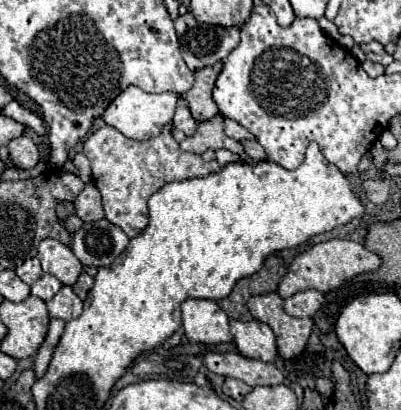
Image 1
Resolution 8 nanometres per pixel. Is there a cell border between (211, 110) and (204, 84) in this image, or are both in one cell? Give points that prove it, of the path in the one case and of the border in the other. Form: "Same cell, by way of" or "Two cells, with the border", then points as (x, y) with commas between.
Same cell, by way of (203, 97)

